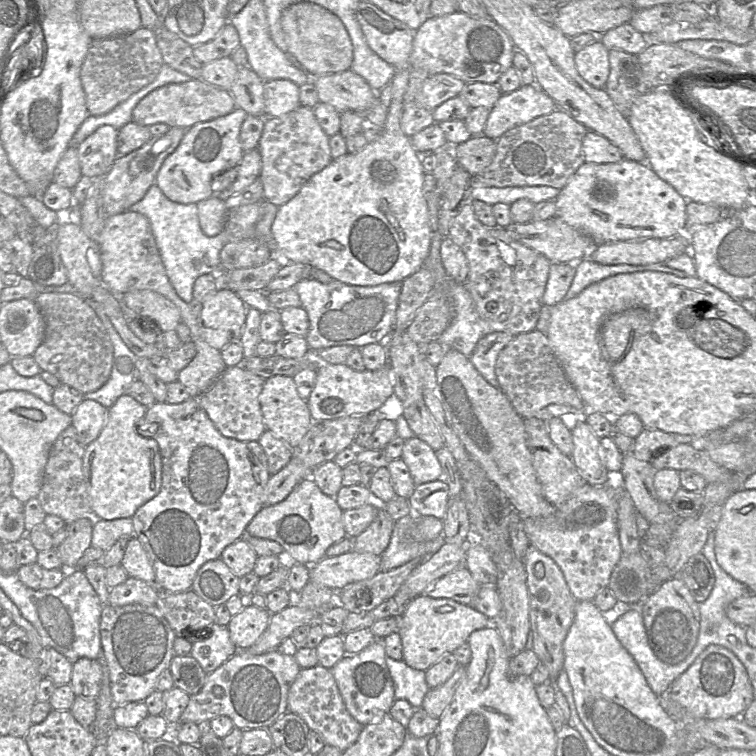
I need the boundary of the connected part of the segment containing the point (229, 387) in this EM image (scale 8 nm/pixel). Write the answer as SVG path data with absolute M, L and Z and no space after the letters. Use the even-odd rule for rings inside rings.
M241 365L227 367L212 385L197 397L197 401L223 436L240 441L258 441L266 431L259 403L265 380Z

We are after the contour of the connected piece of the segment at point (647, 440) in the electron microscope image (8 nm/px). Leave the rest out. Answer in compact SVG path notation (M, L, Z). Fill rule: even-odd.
M644 428L634 439L632 453L638 460L651 463L653 458L661 456L677 444L680 443L676 443L673 434Z

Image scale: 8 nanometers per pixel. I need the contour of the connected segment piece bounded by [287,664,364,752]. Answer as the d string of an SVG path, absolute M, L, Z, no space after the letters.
M320 664L301 668L288 691L287 712L300 716L308 727L321 735L325 745L331 745L344 752L358 738L363 725L347 711L331 669Z

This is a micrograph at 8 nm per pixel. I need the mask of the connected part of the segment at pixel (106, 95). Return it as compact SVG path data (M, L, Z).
M141 27L127 35L93 39L80 71L89 115L101 116L109 113L118 104L151 83L163 63L153 30Z

